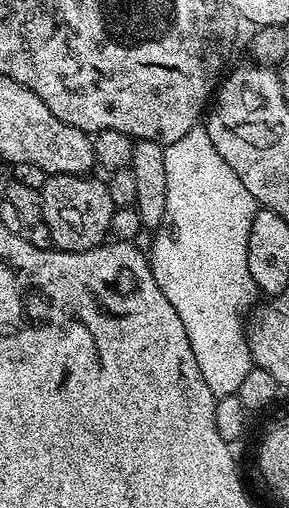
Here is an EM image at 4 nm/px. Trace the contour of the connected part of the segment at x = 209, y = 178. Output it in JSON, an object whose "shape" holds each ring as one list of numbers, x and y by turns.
{"shape":[[205,126,188,129,180,141,165,144,164,173,168,177,168,202,164,205,162,224,153,228,154,240,148,247,148,258,152,277,160,285,160,293,172,301,172,309,188,333,188,345,196,356,200,377,212,389,215,397,237,395,244,377,248,377,252,360,250,345,246,337,247,319,259,298,260,292,252,273,248,271,248,233,252,229,254,215,260,209,252,193,244,189,240,177,232,173,228,161,216,153,212,137,208,137]]}

